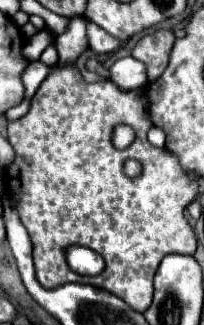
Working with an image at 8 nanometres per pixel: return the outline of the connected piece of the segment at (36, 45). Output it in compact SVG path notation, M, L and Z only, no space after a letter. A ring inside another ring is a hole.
M41 30L41 32L37 32L35 36L27 38L27 40L25 40L25 46L23 46L25 58L30 61L39 60L43 50L49 46L49 42L51 42L51 36L49 36L49 32L45 32L45 30Z

